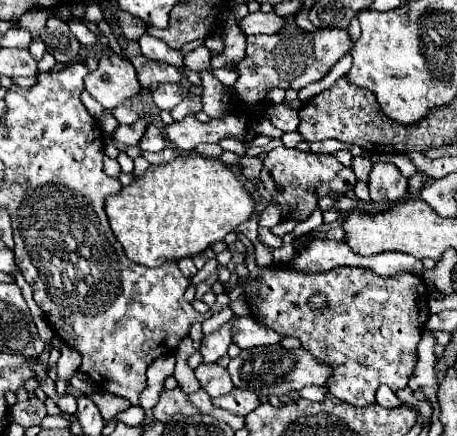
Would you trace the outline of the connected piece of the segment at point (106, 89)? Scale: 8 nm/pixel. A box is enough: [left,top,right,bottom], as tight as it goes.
[84,55,140,109]

